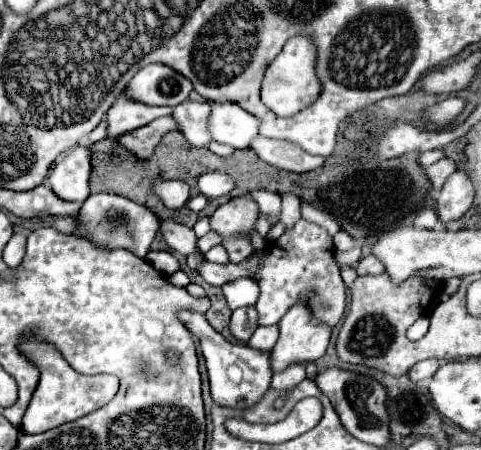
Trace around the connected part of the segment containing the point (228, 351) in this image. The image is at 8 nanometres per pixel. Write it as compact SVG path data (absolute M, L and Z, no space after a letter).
M182 309L182 311L178 311L178 319L200 341L204 361L206 361L206 367L208 367L212 399L218 405L226 405L226 407L250 407L250 405L258 403L260 397L270 387L270 377L272 377L272 373L268 373L268 367L270 367L270 361L272 361L270 351L258 351L258 349L252 349L252 347L246 347L246 345L236 345L236 343L226 341L208 323L208 319L202 313L192 313L188 309Z

